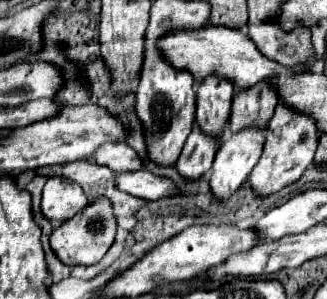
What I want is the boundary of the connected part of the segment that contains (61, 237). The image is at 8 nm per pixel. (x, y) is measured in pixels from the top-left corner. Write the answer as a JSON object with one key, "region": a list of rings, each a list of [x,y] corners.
{"region":[[[99,197],[99,201],[85,205],[83,211],[63,221],[51,233],[51,247],[65,265],[95,265],[103,259],[103,255],[113,245],[115,231],[117,231],[117,219],[113,213],[113,205],[111,201],[107,201],[107,197]]]}

